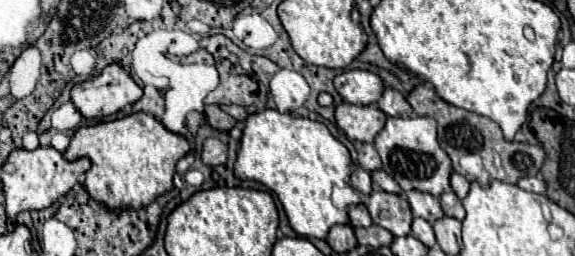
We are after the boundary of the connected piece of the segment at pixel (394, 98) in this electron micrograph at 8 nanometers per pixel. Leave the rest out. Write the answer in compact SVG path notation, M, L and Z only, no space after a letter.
M385 88L383 98L379 98L377 104L387 116L399 116L399 118L411 118L413 116L413 108L405 100L405 96L401 92L397 92L395 88Z

